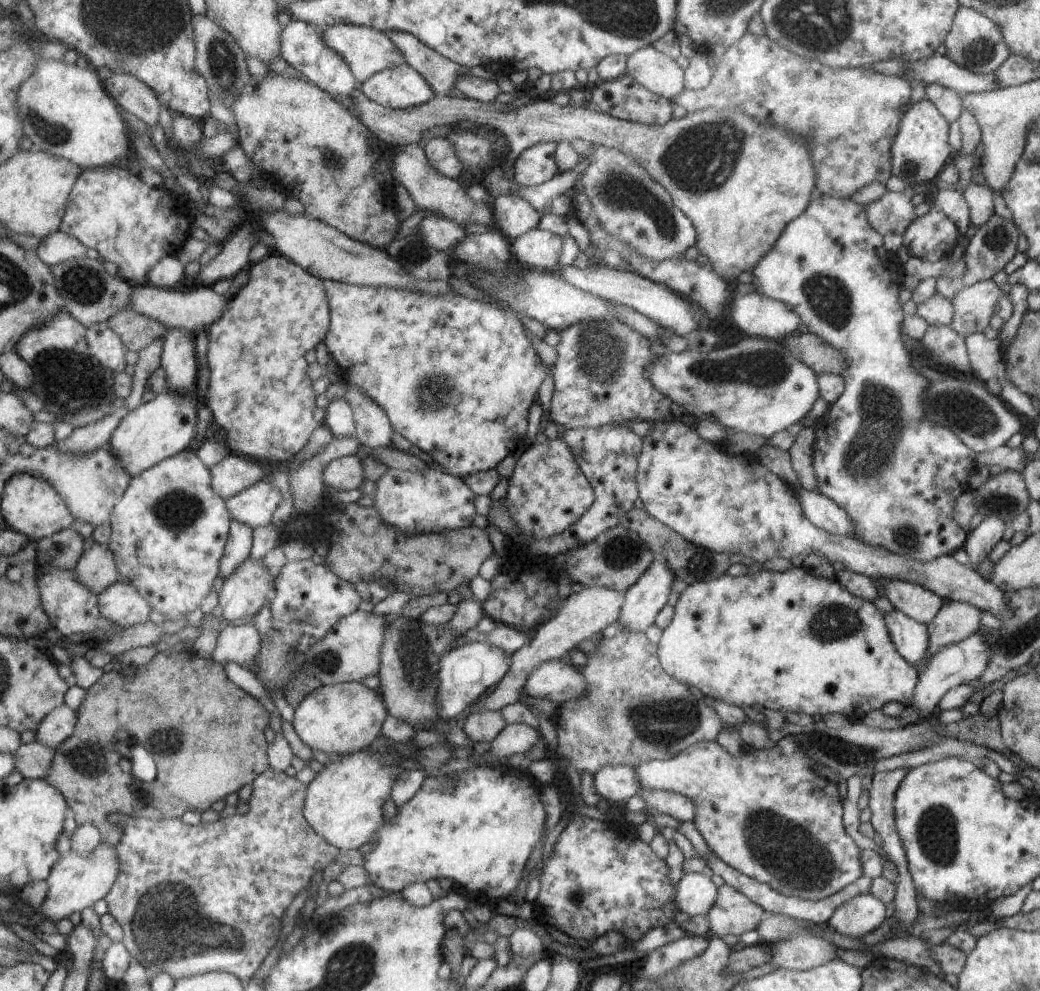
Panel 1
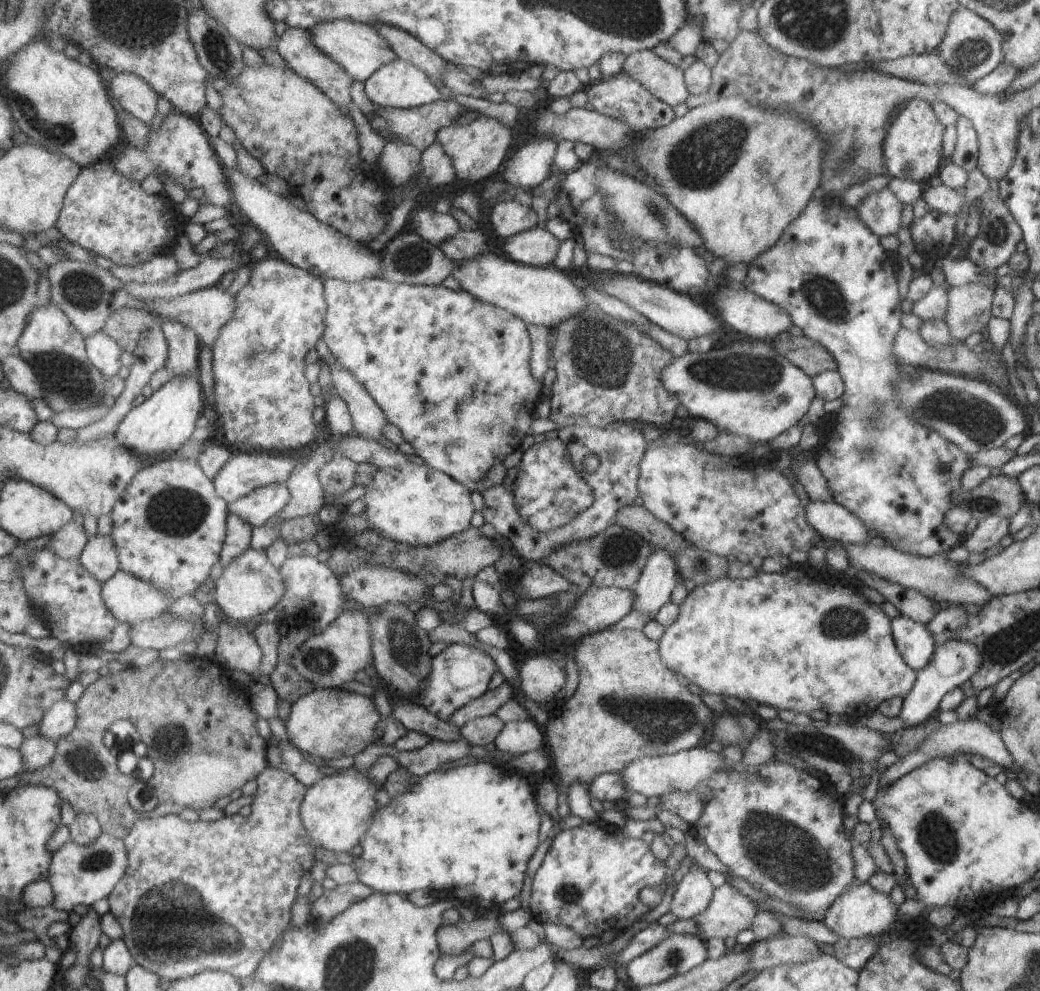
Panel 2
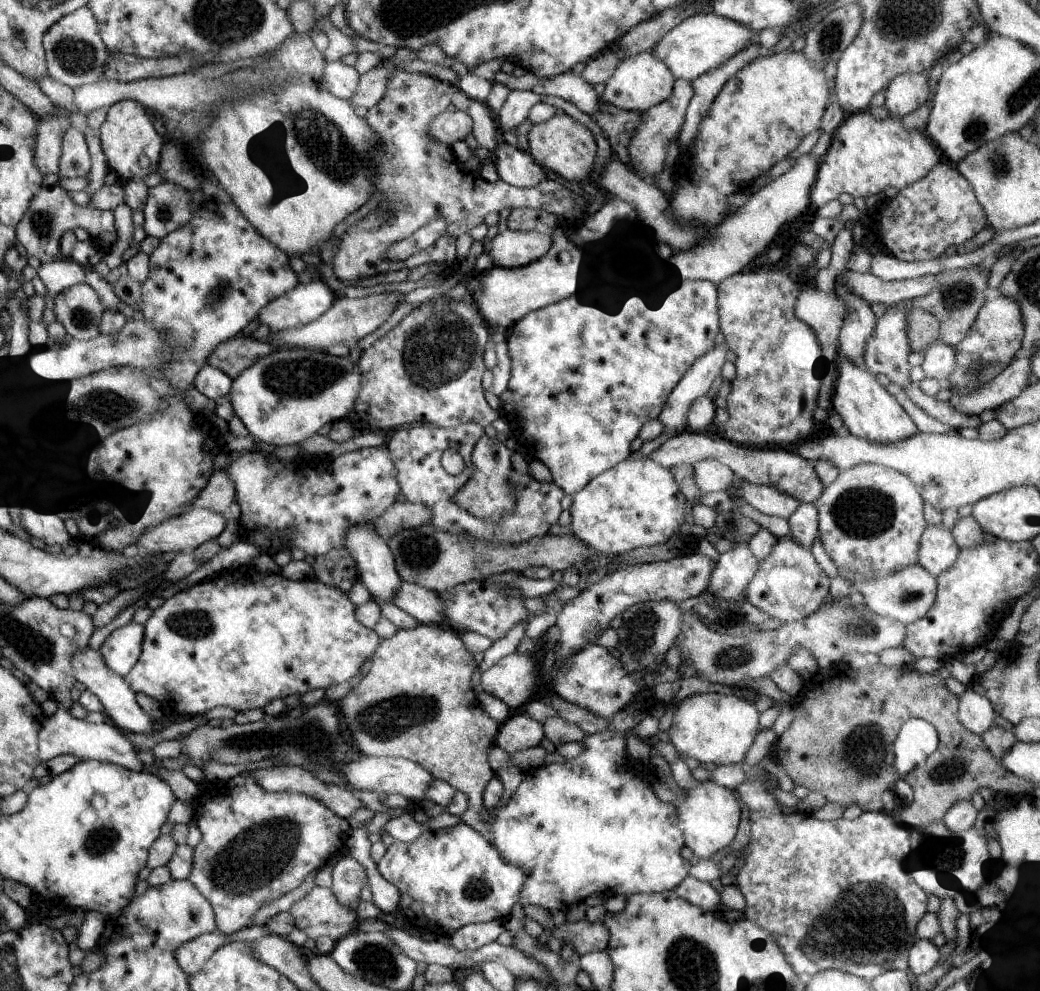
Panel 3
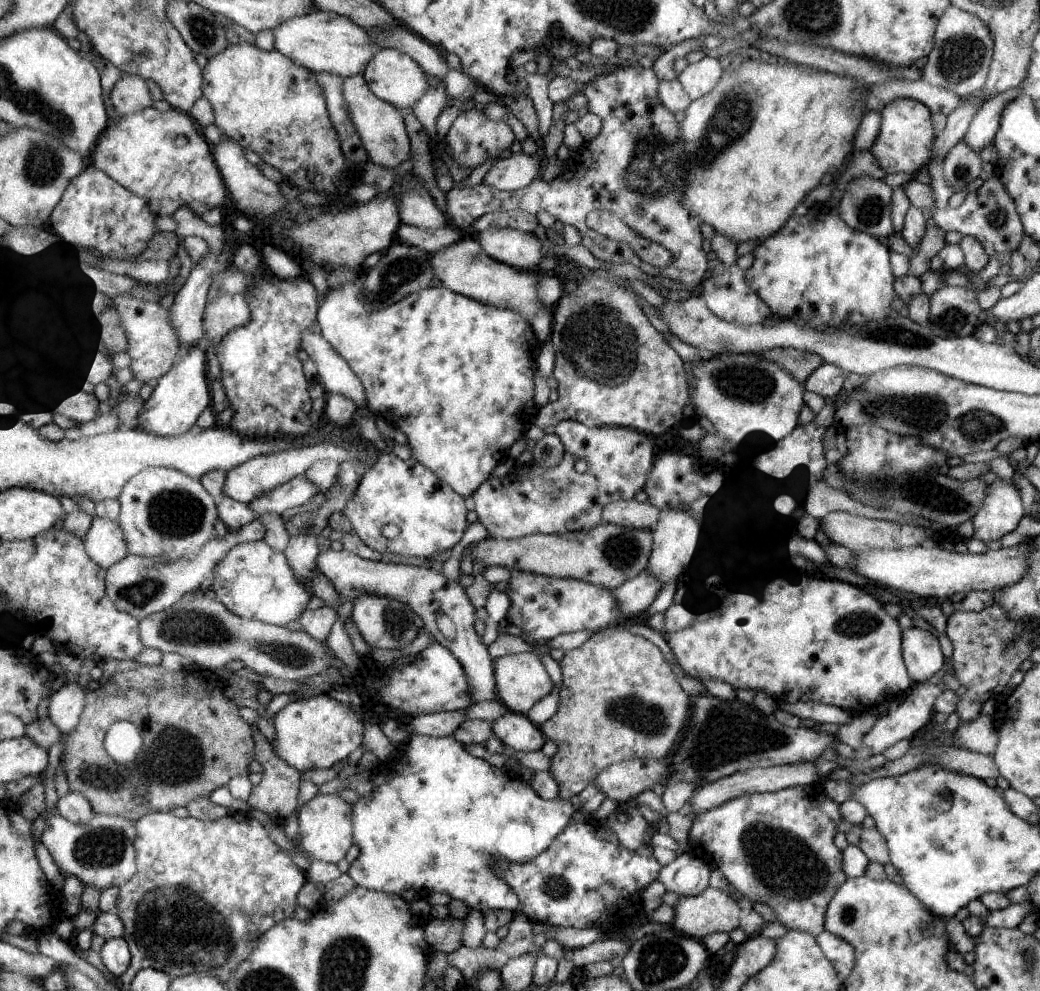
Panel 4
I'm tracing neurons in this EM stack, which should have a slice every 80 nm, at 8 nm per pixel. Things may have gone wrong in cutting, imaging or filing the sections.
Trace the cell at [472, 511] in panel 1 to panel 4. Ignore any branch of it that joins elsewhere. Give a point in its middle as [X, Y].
[431, 518]

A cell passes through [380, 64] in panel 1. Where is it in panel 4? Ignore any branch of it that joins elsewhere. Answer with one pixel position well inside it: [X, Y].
[326, 42]

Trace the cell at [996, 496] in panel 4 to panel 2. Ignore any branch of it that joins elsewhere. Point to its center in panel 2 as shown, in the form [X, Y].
[989, 531]

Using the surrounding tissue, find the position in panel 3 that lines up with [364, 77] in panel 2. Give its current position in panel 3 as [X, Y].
[675, 77]

